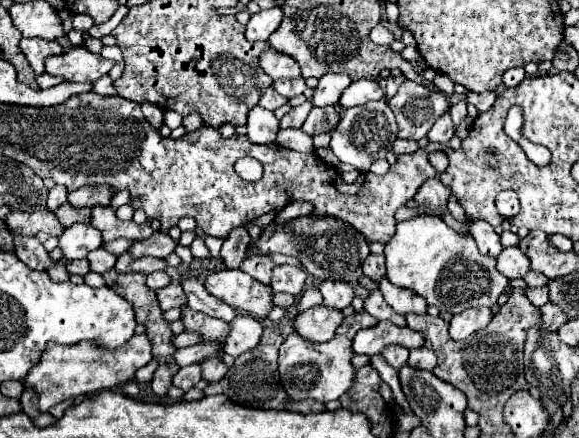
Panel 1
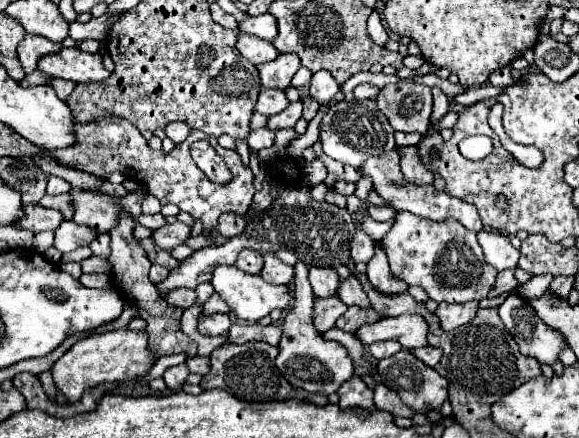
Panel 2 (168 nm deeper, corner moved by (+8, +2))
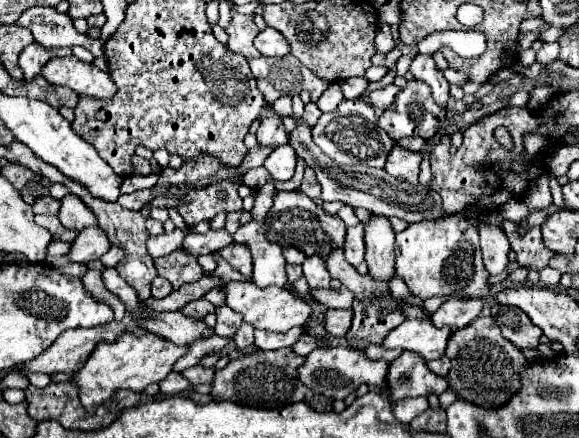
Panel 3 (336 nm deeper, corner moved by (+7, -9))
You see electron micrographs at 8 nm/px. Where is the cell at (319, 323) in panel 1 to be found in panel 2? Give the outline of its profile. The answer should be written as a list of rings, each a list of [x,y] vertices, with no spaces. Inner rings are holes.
[[[327,297],[327,299],[315,299],[315,311],[313,311],[313,325],[319,333],[335,327],[335,321],[347,311],[347,305],[337,297]]]

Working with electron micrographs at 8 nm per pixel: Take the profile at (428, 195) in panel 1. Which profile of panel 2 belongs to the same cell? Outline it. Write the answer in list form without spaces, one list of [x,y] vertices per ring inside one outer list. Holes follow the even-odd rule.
[[[409,145],[409,147],[401,147],[397,149],[399,159],[401,159],[401,169],[407,181],[415,183],[415,185],[425,185],[425,183],[433,183],[433,173],[419,161],[417,155],[417,145]]]

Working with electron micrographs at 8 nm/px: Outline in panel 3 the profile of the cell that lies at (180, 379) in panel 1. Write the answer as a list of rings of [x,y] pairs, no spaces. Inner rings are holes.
[[[170,372],[166,376],[166,380],[160,382],[160,392],[166,396],[174,396],[174,394],[184,392],[188,386],[190,386],[190,382],[180,372]]]

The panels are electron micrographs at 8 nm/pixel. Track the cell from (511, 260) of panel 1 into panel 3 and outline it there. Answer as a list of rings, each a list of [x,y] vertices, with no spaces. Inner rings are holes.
[[[482,224],[480,228],[480,244],[482,244],[482,258],[486,264],[486,270],[492,276],[498,276],[508,270],[508,254],[510,254],[510,240],[508,236],[498,228],[490,224]]]

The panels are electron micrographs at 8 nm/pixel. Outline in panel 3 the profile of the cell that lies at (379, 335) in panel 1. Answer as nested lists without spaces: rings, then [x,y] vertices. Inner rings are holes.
[[[404,320],[398,328],[390,330],[384,338],[384,348],[402,348],[420,354],[424,360],[434,360],[444,356],[446,342],[452,328],[434,328],[432,322]]]

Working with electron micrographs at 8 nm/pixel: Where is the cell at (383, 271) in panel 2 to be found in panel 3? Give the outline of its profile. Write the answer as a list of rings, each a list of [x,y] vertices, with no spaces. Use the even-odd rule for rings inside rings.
[[[384,216],[366,222],[366,264],[370,276],[388,284],[394,278],[394,232]]]

